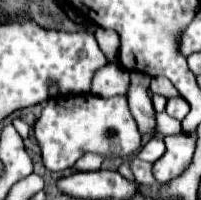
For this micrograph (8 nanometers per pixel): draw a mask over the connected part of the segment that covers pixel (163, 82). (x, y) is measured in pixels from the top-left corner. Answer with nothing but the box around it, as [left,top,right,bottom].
[151,77,179,99]

